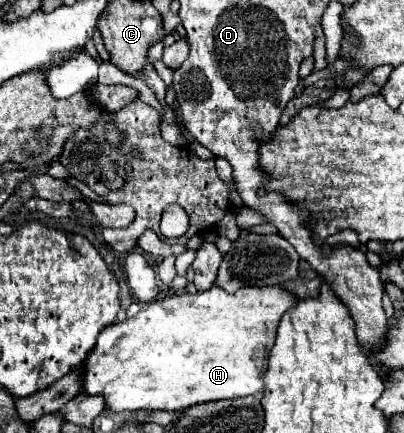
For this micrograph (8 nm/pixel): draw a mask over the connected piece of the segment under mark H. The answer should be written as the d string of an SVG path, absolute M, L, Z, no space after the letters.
M221 287L203 293L175 293L163 301L143 307L137 317L109 325L101 331L93 353L83 363L83 391L103 395L111 411L165 409L183 411L199 403L247 397L263 391L269 351L283 313L297 303L297 297L283 287L243 287L233 295Z

